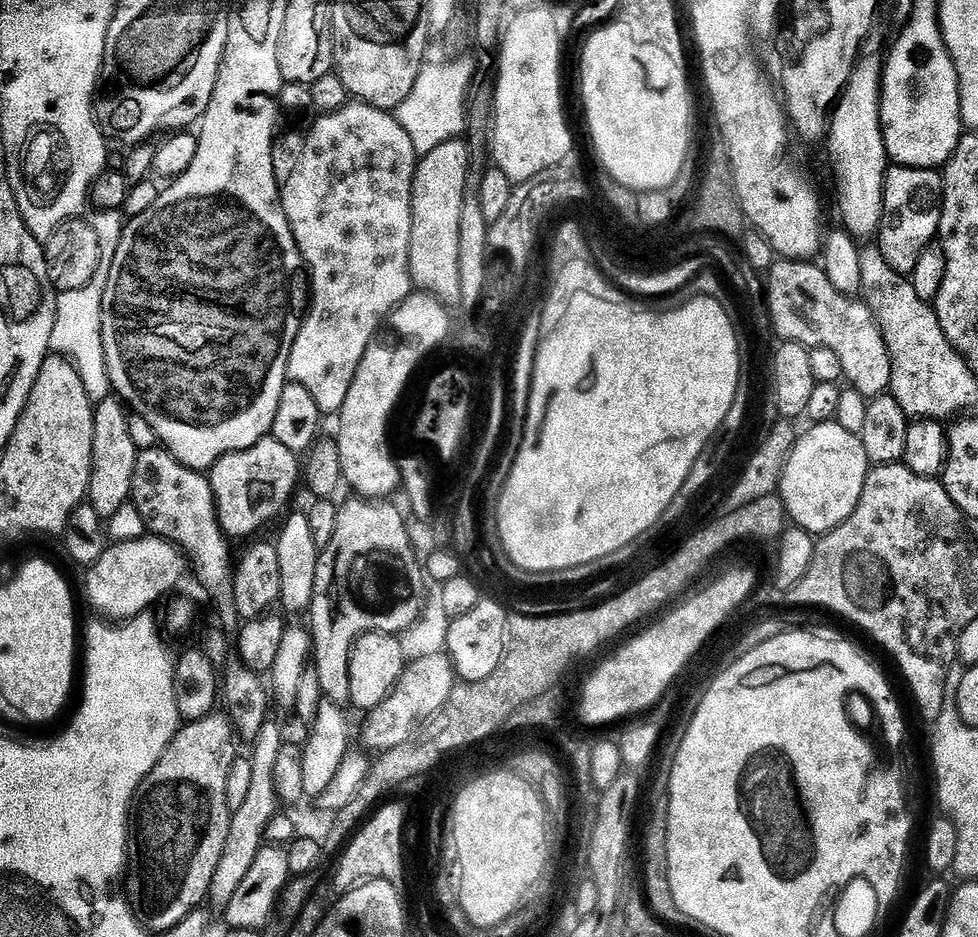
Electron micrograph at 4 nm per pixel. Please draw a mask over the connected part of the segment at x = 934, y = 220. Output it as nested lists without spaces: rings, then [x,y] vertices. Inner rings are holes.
[[[892,166],[884,178],[884,213],[878,233],[878,246],[890,266],[903,276],[911,277],[922,250],[937,239],[940,230],[942,176],[931,168]]]

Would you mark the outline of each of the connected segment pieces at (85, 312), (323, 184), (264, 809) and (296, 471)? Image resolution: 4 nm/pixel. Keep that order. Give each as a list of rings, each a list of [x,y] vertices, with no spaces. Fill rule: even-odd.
[[[106,263],[92,287],[83,291],[70,290],[57,295],[56,317],[54,318],[54,334],[50,334],[50,349],[55,355],[65,356],[78,370],[78,378],[82,378],[82,386],[86,386],[86,394],[94,402],[105,400],[113,391],[108,377],[106,350],[102,338],[102,298],[104,287],[110,274],[110,263]]]
[[[349,102],[336,112],[329,112],[319,118],[321,120],[309,130],[308,137],[304,140],[300,161],[293,166],[292,173],[285,180],[283,177],[280,189],[280,205],[284,208],[286,218],[290,222],[290,230],[296,239],[300,251],[299,259],[308,263],[308,272],[312,275],[312,305],[308,308],[308,317],[306,315],[303,317],[296,341],[292,343],[288,359],[288,378],[291,383],[301,384],[306,386],[306,390],[310,390],[314,402],[318,402],[321,413],[336,414],[346,402],[346,394],[350,394],[350,382],[354,382],[354,374],[362,362],[362,354],[366,354],[366,350],[381,331],[382,325],[391,316],[393,308],[414,291],[412,275],[408,269],[408,255],[412,229],[412,183],[416,177],[418,157],[414,150],[414,142],[410,142],[410,134],[402,130],[402,126],[391,111],[375,108],[369,104]]]
[[[272,722],[264,723],[258,738],[251,745],[250,791],[246,793],[246,802],[242,802],[242,807],[232,814],[230,838],[226,838],[226,850],[222,850],[222,862],[218,862],[218,870],[214,870],[214,882],[208,891],[208,900],[217,910],[223,910],[227,906],[230,898],[237,893],[238,886],[245,881],[254,858],[258,857],[260,848],[266,844],[270,822],[281,811],[282,801],[276,792],[274,782],[274,765],[278,763],[278,754],[285,746],[285,733]]]
[[[265,438],[263,440],[259,440],[254,446],[250,446],[246,450],[238,450],[237,452],[227,452],[224,456],[220,457],[219,460],[216,461],[215,464],[212,465],[210,469],[210,479],[212,482],[212,494],[216,499],[216,517],[220,520],[220,529],[223,530],[225,536],[229,538],[235,538],[235,536],[248,536],[251,532],[256,531],[292,494],[292,490],[296,486],[296,480],[298,484],[298,479],[301,477],[302,474],[302,464],[301,461],[298,459],[297,453],[291,452],[290,450],[286,450],[286,446],[282,446],[282,442],[278,442],[277,440],[273,440],[271,438]]]

